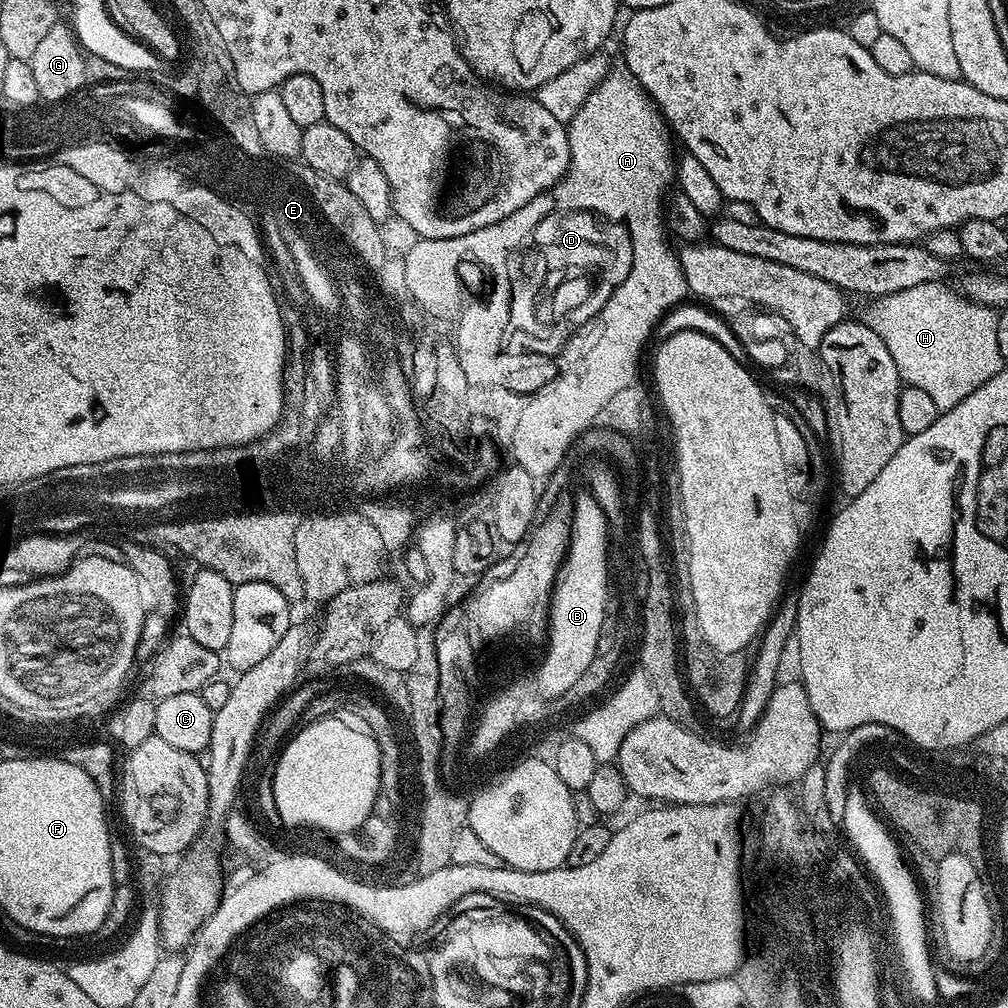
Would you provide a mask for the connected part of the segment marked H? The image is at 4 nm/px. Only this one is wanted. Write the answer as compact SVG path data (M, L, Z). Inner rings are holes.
M944 282L910 286L910 290L898 290L889 296L877 296L868 308L866 322L882 342L886 342L886 350L890 350L890 358L894 358L894 366L898 366L901 381L907 387L923 390L934 401L941 412L949 412L958 402L970 398L978 386L990 382L994 374L1005 367L1006 361L998 350L997 313L991 308L975 304L961 296L955 287L947 288Z

